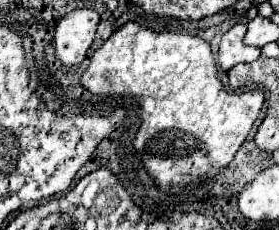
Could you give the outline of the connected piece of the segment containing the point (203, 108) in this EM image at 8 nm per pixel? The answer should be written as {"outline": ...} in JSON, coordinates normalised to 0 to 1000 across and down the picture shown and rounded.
{"outline":[[[491,100],[427,117],[326,248],[290,335],[297,387],[355,422],[470,422],[505,457],[505,552],[484,587],[477,648],[520,717],[520,743],[570,830],[599,830],[649,787],[763,787],[814,726],[864,622],[885,604],[943,457],[943,396],[821,404],[778,335],[778,283],[756,204],[720,161],[649,143],[556,143],[505,126]]]}

